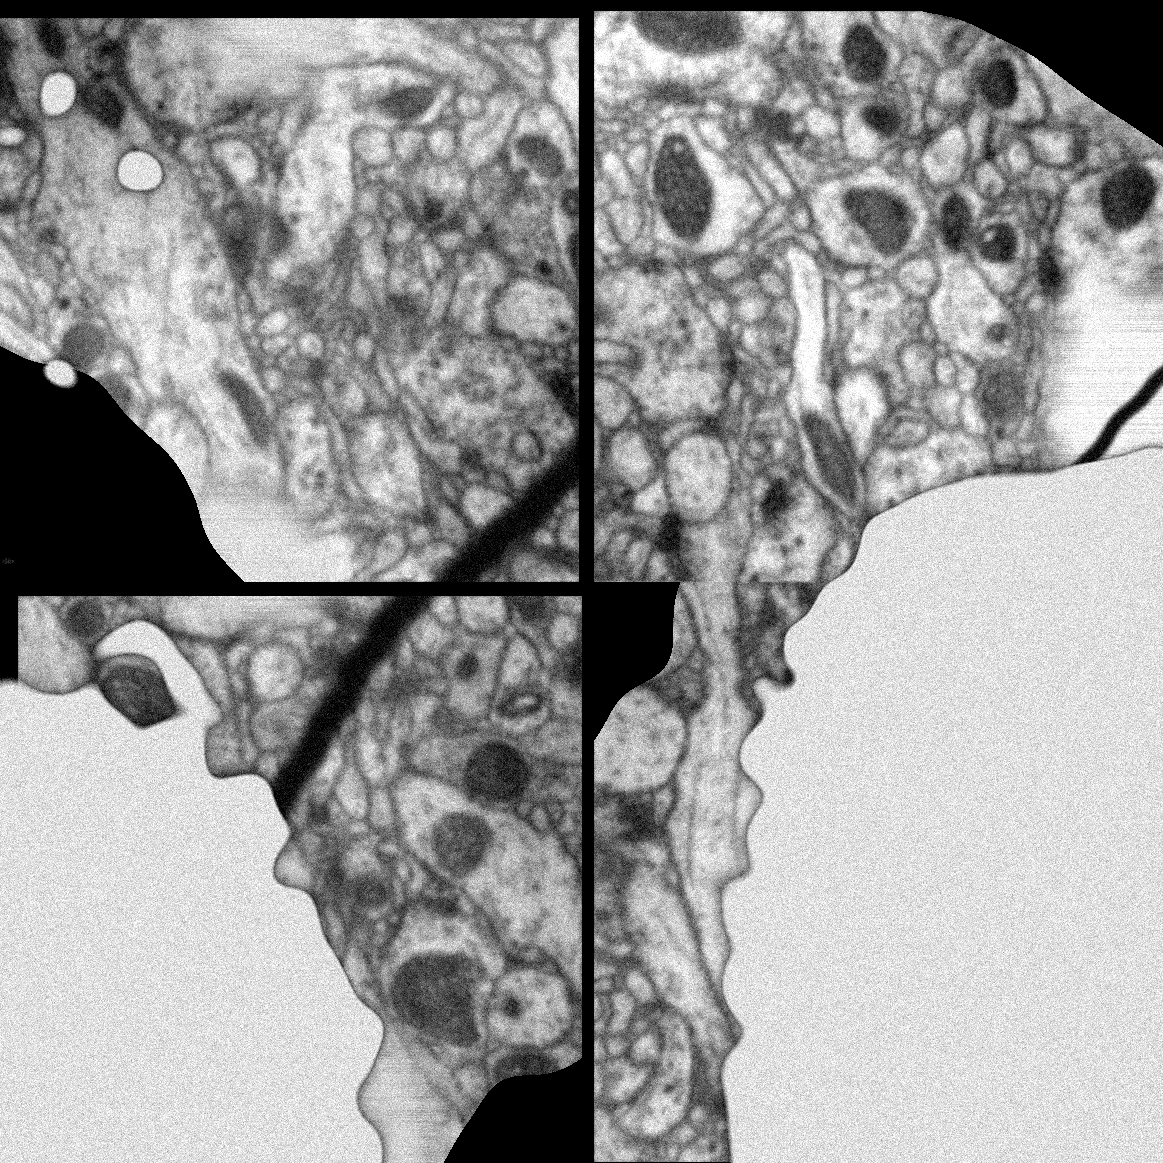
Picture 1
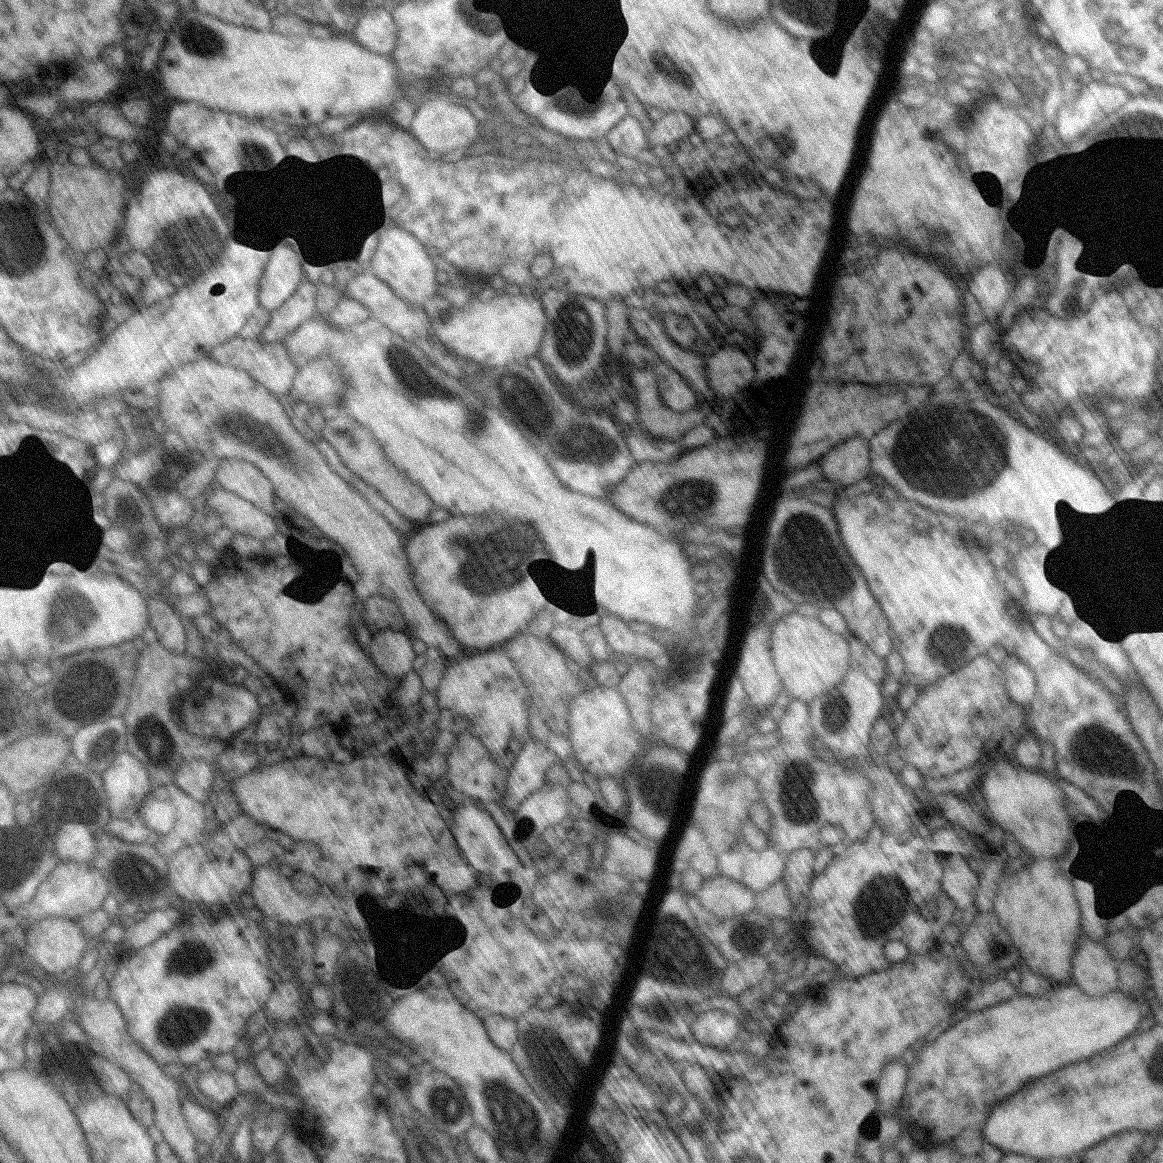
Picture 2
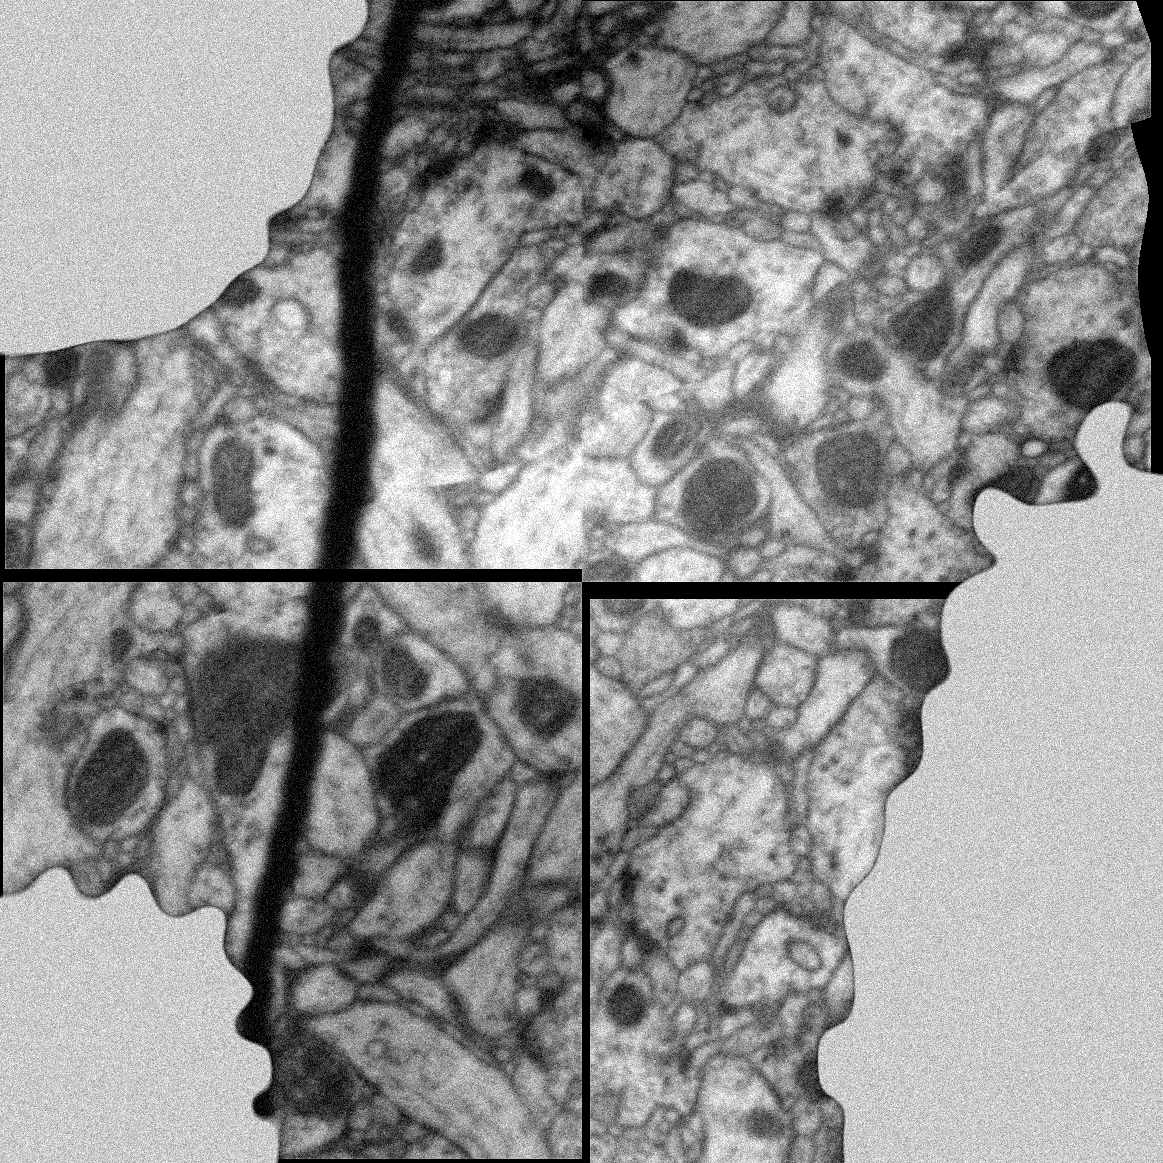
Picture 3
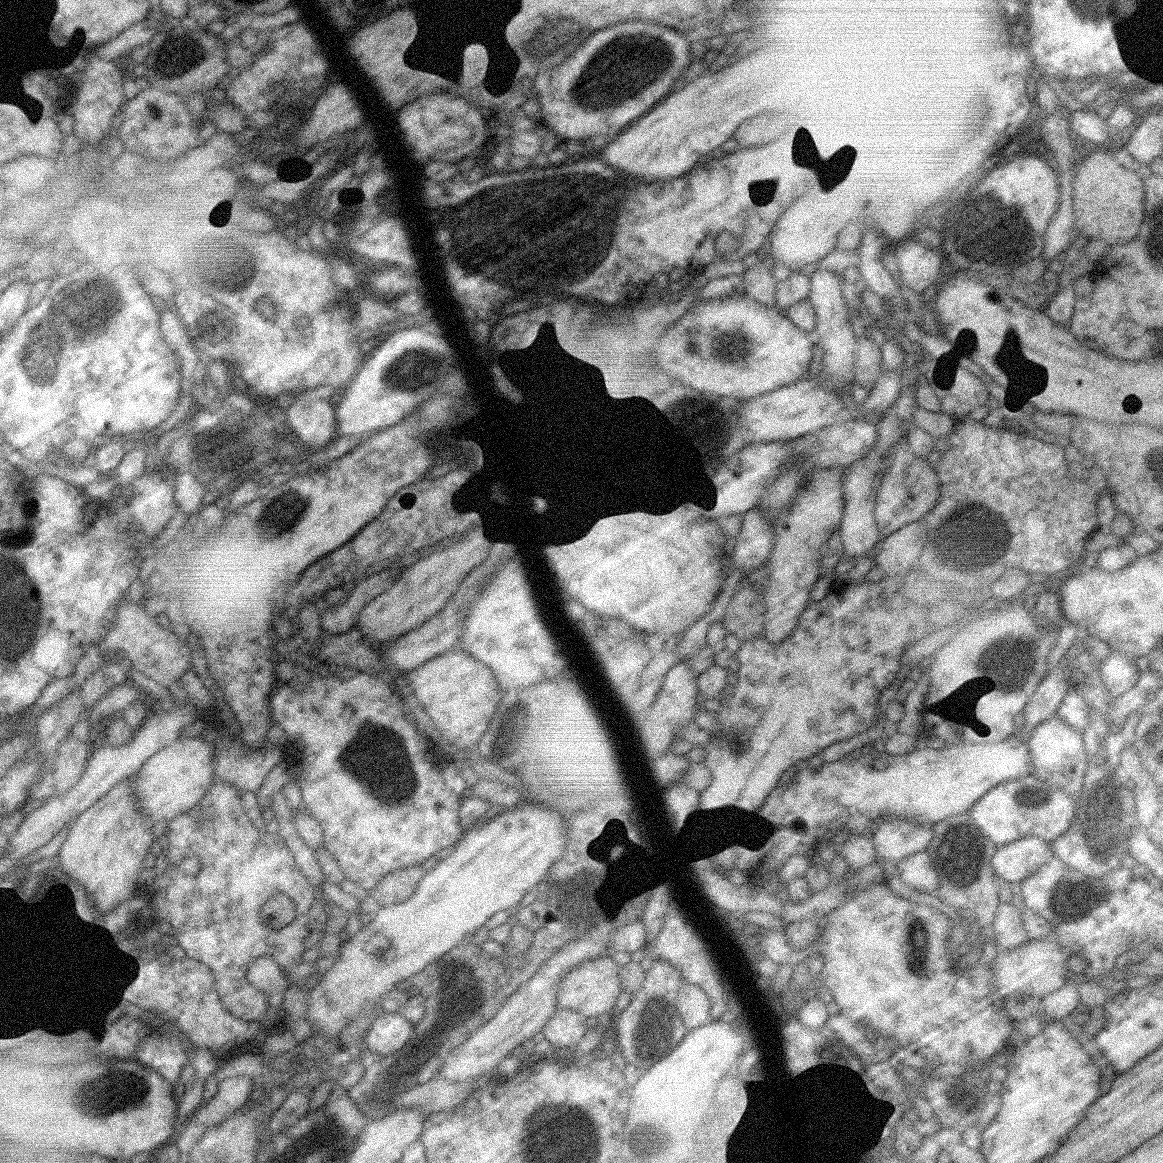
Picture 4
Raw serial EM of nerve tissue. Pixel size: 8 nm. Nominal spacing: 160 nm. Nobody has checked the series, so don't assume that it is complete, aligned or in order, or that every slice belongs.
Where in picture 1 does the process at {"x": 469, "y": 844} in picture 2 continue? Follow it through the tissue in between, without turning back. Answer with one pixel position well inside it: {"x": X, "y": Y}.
{"x": 860, "y": 394}

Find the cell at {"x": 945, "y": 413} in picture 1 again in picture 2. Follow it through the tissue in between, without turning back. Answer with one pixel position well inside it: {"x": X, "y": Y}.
{"x": 274, "y": 897}

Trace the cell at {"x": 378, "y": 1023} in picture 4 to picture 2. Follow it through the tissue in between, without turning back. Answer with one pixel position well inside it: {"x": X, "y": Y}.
{"x": 715, "y": 1030}

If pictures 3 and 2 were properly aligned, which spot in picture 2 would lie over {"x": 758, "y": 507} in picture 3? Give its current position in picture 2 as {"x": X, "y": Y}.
{"x": 647, "y": 822}

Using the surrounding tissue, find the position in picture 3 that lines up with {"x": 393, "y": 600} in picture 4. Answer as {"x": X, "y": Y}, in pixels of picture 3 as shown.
{"x": 546, "y": 339}

